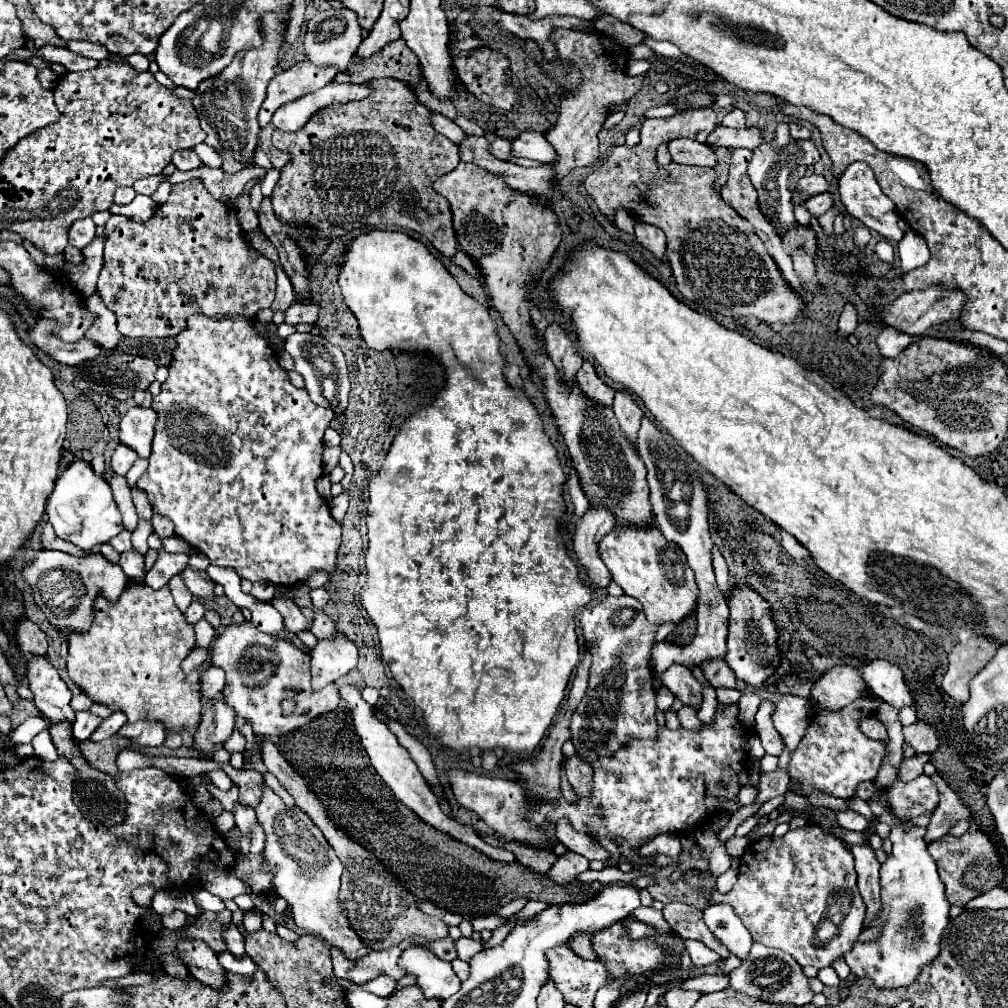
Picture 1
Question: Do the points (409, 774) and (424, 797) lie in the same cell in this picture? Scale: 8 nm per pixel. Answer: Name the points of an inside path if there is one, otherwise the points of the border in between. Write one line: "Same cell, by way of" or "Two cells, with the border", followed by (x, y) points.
Same cell, by way of (416, 787)

